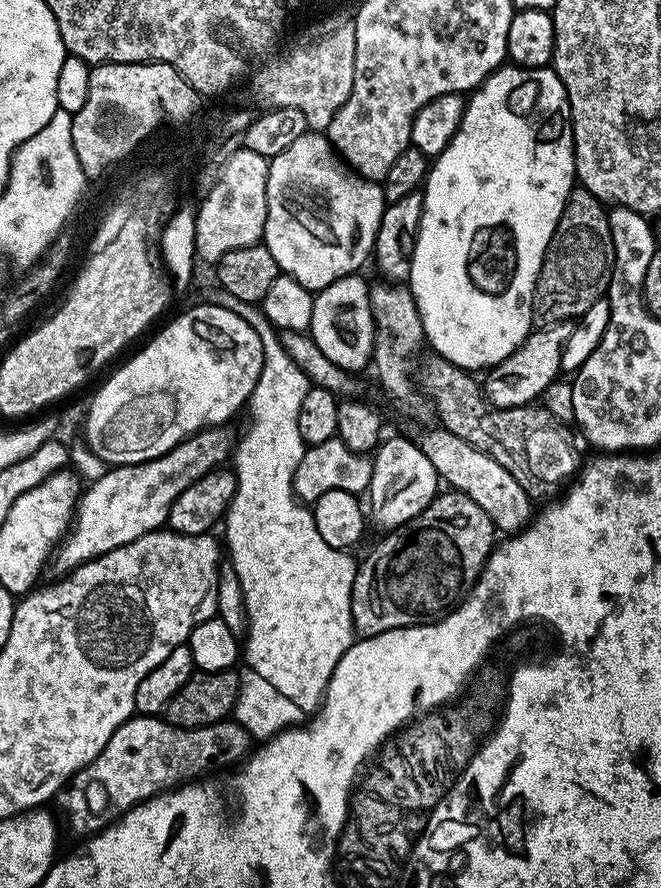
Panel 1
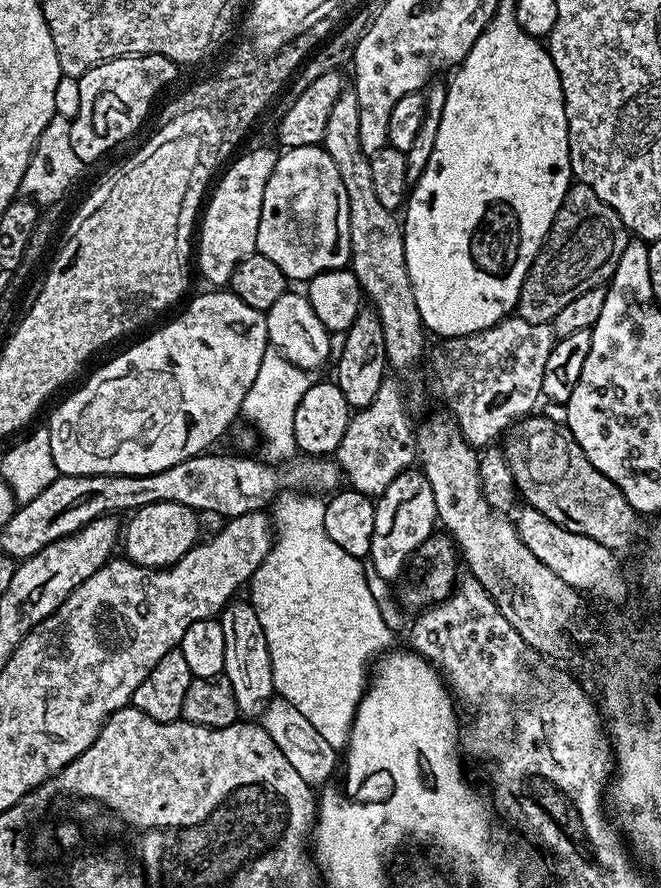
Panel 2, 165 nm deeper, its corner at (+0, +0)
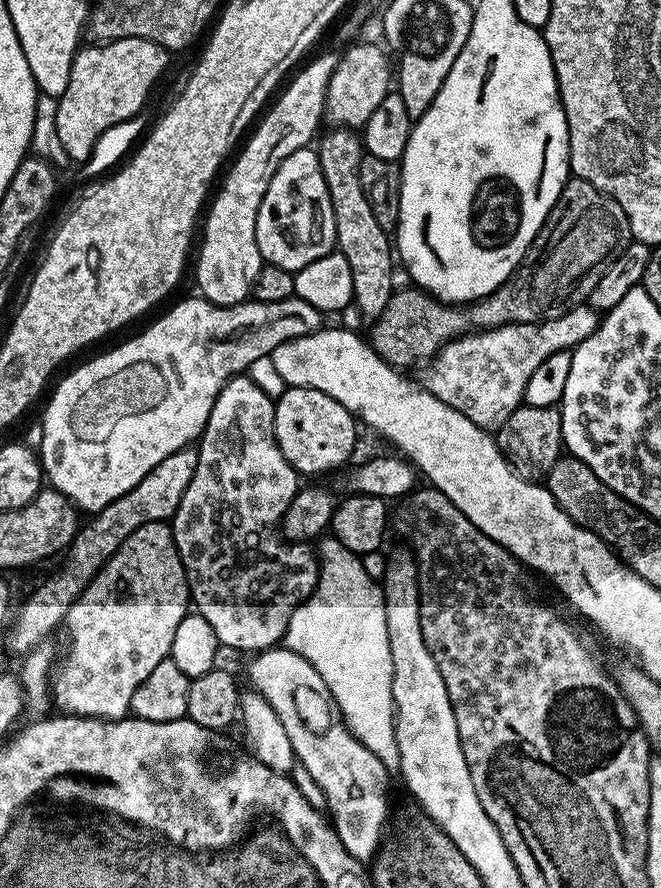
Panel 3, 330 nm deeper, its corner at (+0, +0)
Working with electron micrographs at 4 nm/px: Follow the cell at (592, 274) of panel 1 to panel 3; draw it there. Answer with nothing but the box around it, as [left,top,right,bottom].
[370,178,633,370]

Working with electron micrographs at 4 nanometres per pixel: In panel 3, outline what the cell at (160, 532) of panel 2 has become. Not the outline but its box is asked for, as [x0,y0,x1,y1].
[50,520,189,720]

